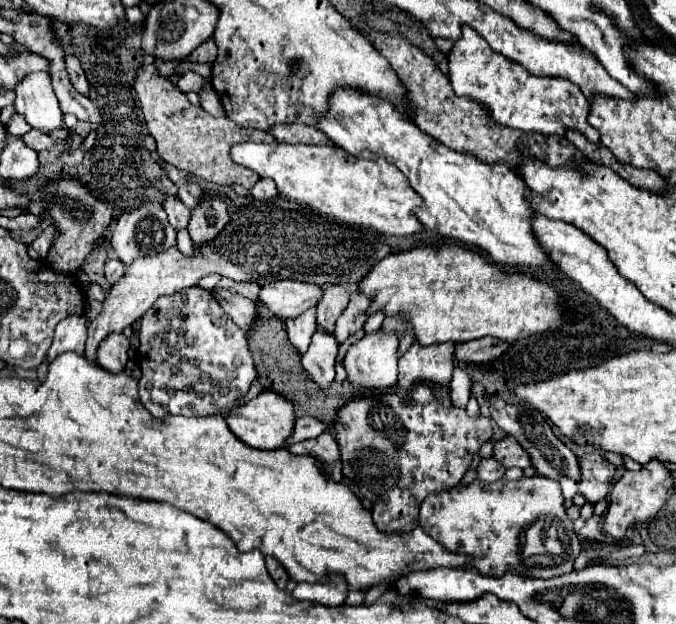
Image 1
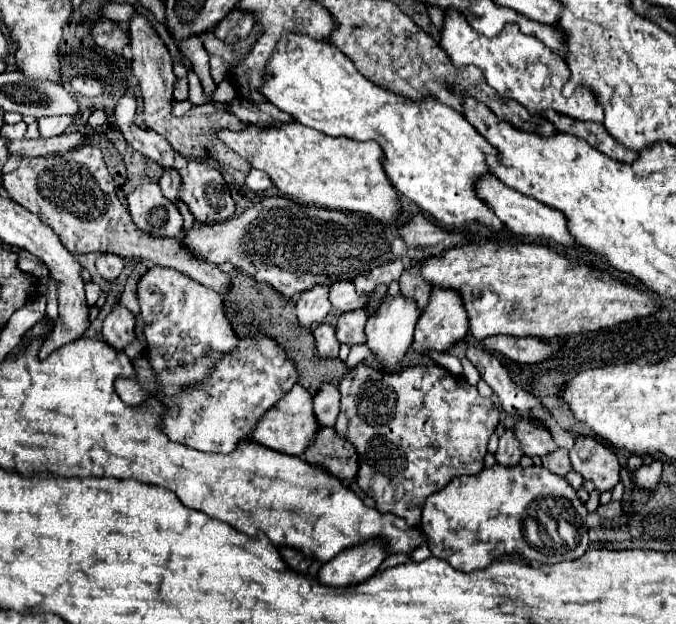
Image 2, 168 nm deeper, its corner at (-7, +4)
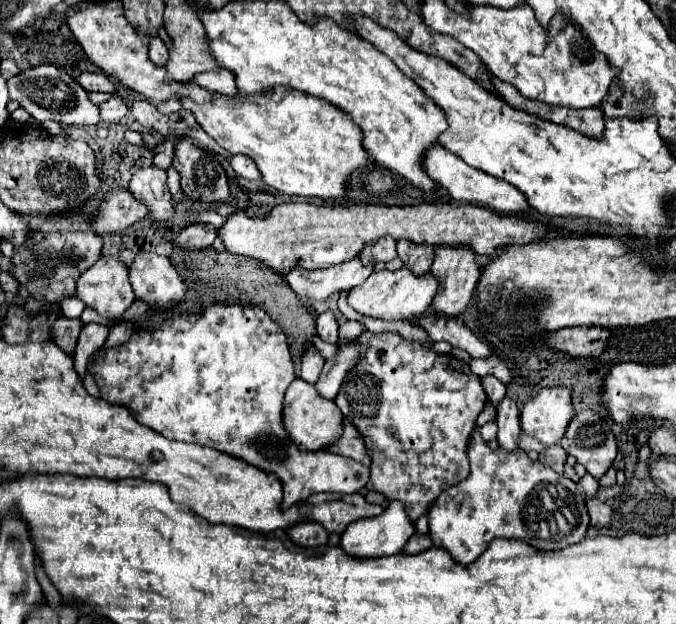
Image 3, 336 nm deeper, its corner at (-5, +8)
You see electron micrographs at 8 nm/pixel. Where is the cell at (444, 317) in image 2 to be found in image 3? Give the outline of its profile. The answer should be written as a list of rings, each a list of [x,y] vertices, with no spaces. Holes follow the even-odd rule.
[[[437,247],[435,261],[431,265],[431,275],[439,281],[439,289],[431,303],[435,317],[459,317],[475,291],[475,283],[479,279],[479,263],[475,261],[475,253],[469,247]]]

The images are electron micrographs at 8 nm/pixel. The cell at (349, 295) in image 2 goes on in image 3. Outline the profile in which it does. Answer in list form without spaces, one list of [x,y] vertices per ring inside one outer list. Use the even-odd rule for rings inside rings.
[[[401,267],[399,271],[393,271],[393,273],[383,269],[383,271],[371,273],[365,283],[347,291],[347,303],[365,317],[411,323],[429,311],[435,291],[437,291],[437,281],[429,273],[423,277],[417,277],[417,275],[411,275],[407,267]]]

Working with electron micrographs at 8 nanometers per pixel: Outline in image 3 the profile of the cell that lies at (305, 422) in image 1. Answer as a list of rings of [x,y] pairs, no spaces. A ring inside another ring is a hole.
[[[349,341],[343,349],[337,351],[337,355],[331,361],[325,361],[321,377],[315,383],[319,395],[323,395],[325,399],[335,399],[347,371],[355,365],[355,361],[357,361],[357,347],[353,341]]]

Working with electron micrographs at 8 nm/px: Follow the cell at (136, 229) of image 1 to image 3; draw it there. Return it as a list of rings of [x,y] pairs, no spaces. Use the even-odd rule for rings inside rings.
[[[157,167],[139,169],[131,183],[129,191],[149,207],[149,219],[165,223],[175,217],[175,209],[171,203],[171,193],[167,189],[167,173]]]

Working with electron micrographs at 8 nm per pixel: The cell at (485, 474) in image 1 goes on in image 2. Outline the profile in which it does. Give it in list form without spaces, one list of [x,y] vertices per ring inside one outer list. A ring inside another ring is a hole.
[[[507,429],[499,439],[499,449],[495,453],[495,459],[501,465],[517,465],[521,457],[523,457],[521,445],[519,445],[513,429]]]

